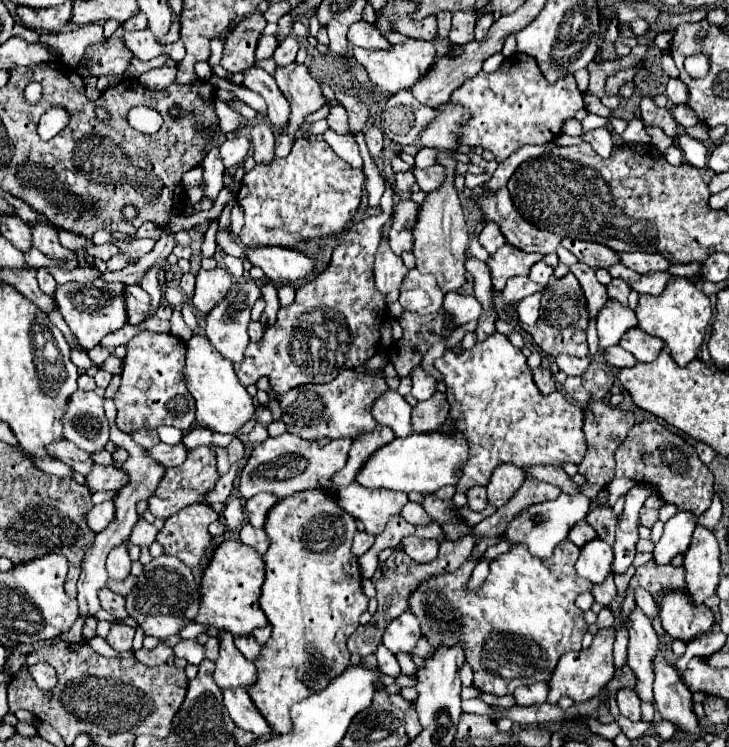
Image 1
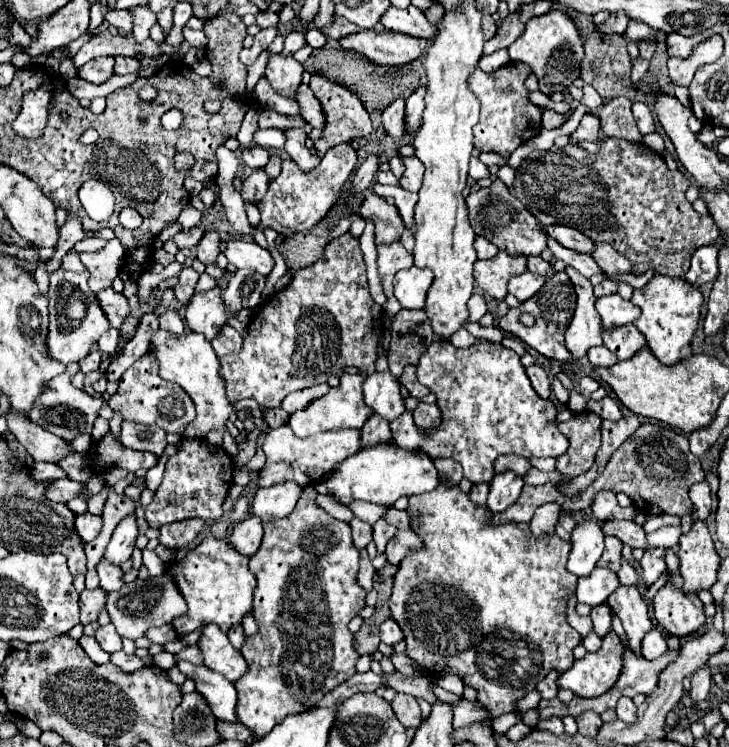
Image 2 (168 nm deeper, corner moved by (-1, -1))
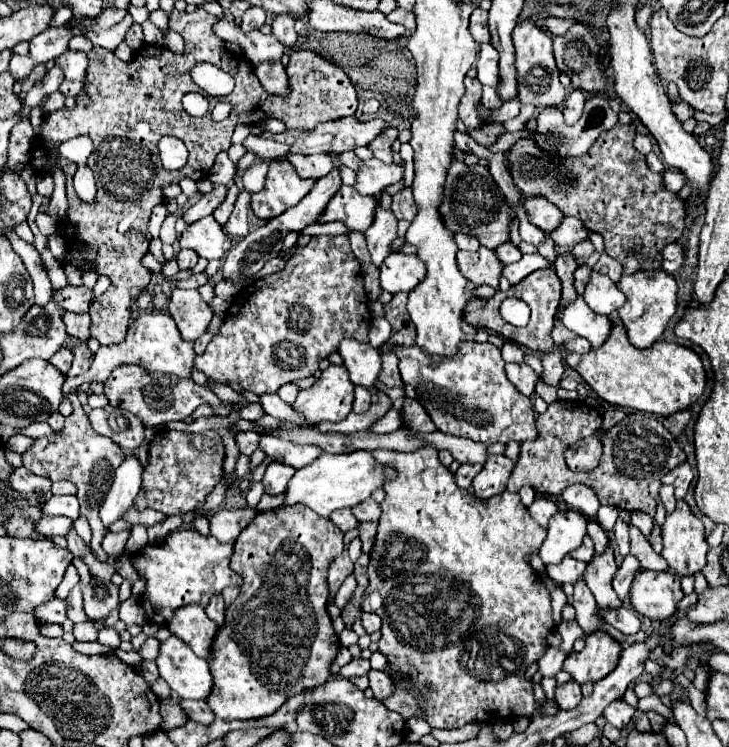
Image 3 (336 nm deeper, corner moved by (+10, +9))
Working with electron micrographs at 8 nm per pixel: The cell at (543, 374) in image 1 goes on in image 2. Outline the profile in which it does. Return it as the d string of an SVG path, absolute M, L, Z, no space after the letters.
M532 365L532 367L526 369L526 375L528 375L532 387L536 389L536 393L538 393L542 399L548 399L552 391L550 391L550 379L548 379L546 371L544 371L542 367L538 367L538 365Z

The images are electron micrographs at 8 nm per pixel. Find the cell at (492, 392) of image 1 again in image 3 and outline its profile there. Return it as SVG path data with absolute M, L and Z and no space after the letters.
M461 341L453 357L427 355L417 345L397 351L399 371L405 383L407 397L419 399L427 409L435 427L449 435L467 437L473 441L509 443L509 441L535 441L535 411L527 395L513 389L505 373L501 349L493 343Z

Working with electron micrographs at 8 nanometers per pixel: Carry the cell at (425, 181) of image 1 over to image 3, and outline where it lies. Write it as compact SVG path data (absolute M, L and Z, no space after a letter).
M369 159L363 161L363 167L357 173L355 189L361 195L377 195L383 187L403 181L403 177L405 177L405 161L383 163L377 159Z

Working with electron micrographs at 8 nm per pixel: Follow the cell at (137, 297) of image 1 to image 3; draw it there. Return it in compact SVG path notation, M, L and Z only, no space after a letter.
M67 285L59 293L55 293L55 299L59 305L63 305L65 311L87 313L91 307L91 301L93 301L93 289L89 289L85 285L81 285L81 287Z

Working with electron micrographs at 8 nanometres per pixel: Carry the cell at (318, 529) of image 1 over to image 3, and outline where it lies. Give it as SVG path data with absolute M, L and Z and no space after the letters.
M301 503L259 511L253 523L241 531L235 541L231 569L243 577L243 585L239 597L225 611L225 625L215 637L213 657L209 659L213 693L207 703L219 719L233 721L273 715L289 697L329 681L331 665L341 643L327 613L327 569L331 561L343 553L343 549L343 531L335 527L331 519L317 515Z

